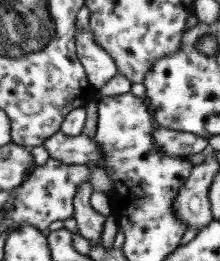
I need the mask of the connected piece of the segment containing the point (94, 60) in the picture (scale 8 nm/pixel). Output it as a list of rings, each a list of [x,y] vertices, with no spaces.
[[[89,29],[75,30],[74,36],[77,60],[84,68],[84,74],[90,87],[98,90],[110,78],[118,74],[115,61],[101,45],[97,45]]]

